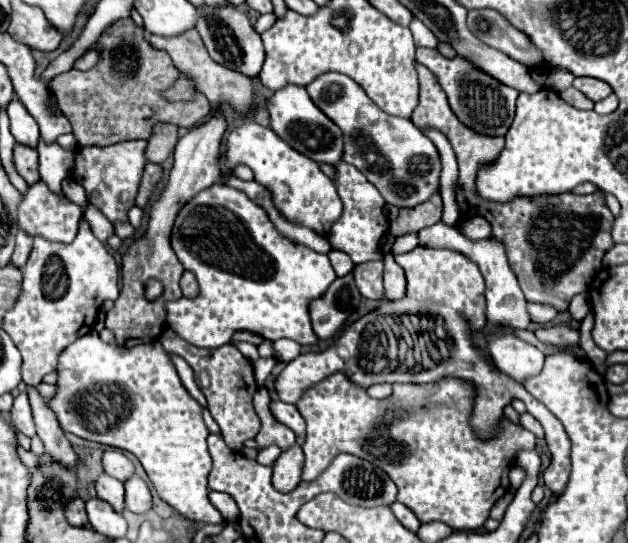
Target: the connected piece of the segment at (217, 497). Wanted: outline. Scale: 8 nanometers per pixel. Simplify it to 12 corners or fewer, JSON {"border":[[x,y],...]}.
{"border":[[210,491],[210,503],[226,521],[238,521],[238,505],[232,495]]}

